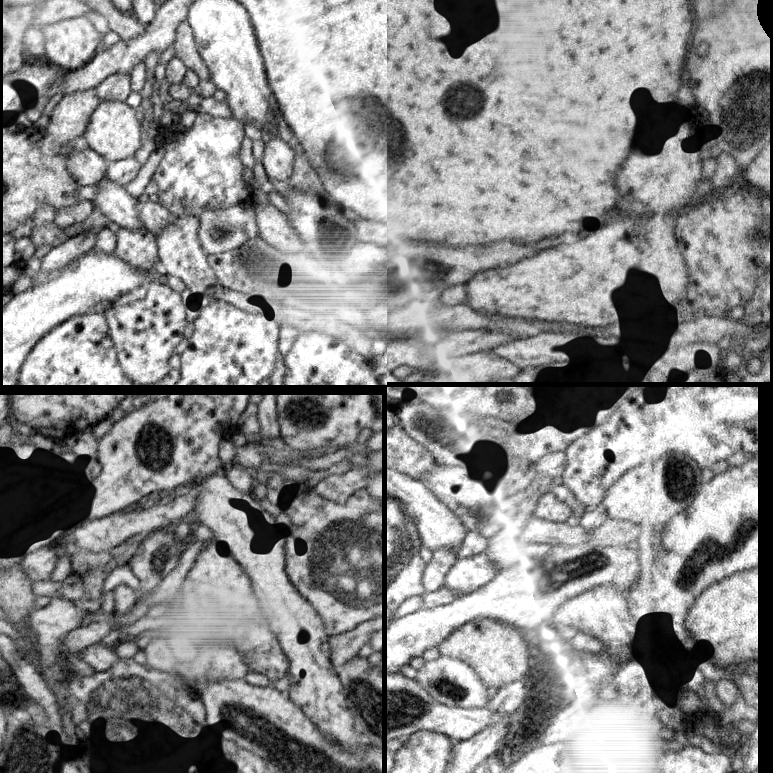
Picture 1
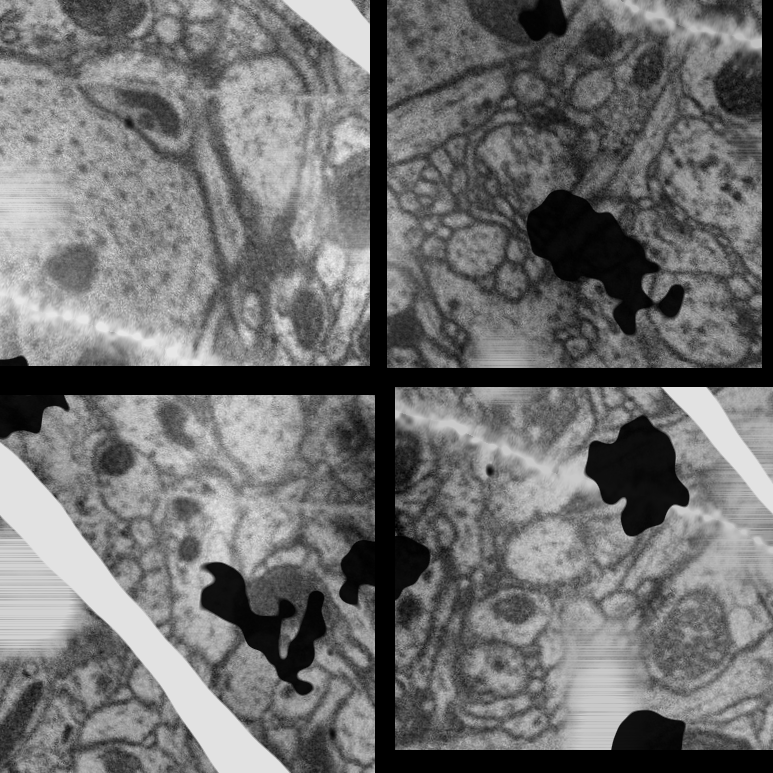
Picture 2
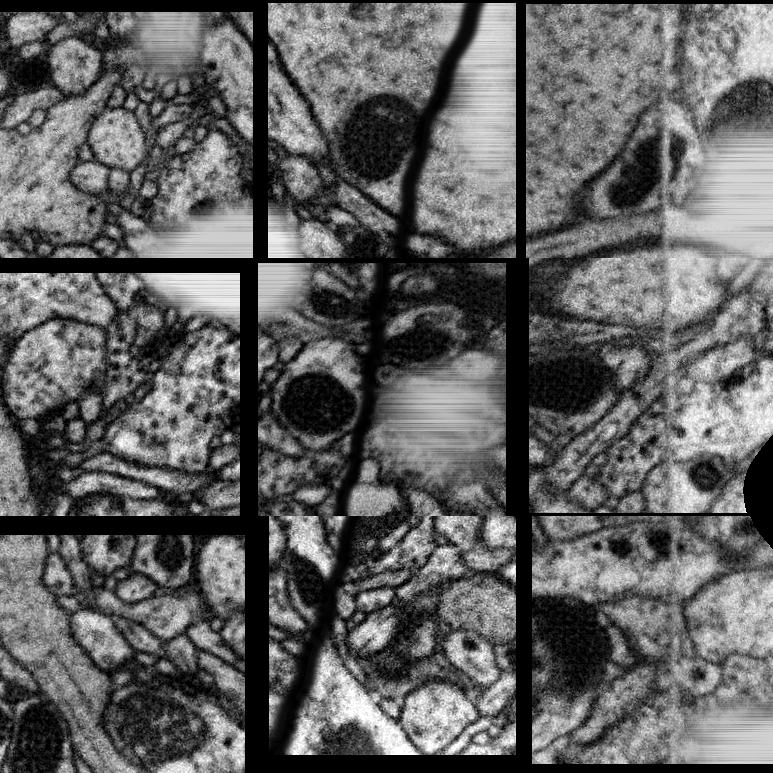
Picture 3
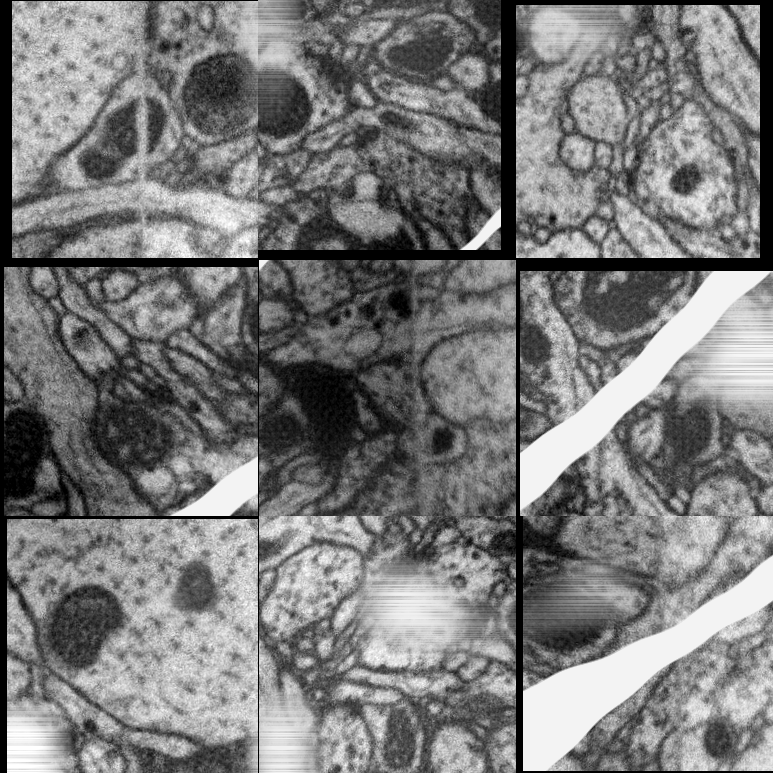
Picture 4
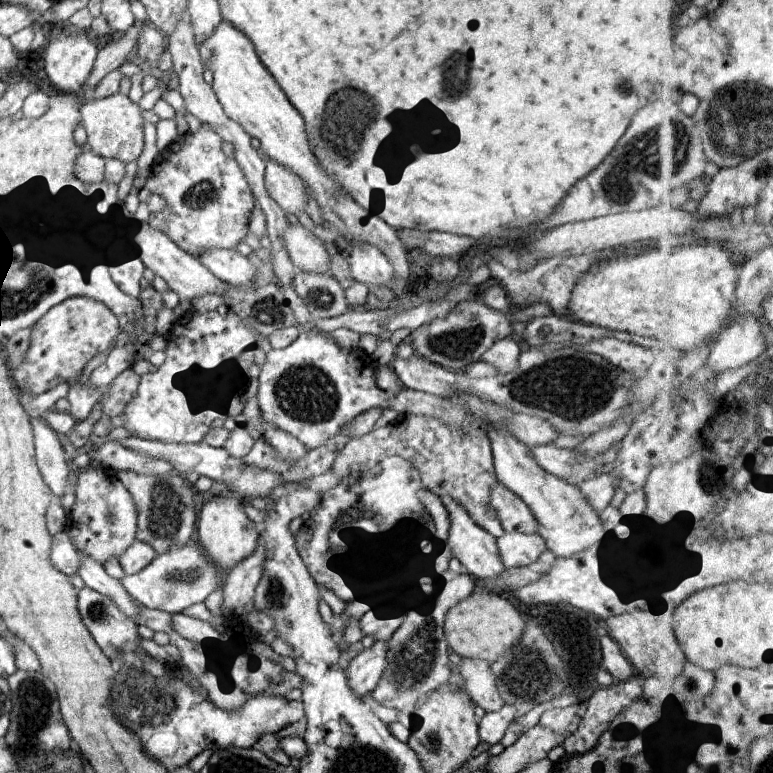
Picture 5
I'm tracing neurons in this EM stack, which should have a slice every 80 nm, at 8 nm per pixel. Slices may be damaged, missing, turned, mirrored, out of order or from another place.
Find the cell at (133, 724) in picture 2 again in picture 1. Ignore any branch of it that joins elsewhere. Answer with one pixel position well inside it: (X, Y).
(440, 528)

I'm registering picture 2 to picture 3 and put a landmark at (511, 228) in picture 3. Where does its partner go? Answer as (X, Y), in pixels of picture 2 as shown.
(200, 231)

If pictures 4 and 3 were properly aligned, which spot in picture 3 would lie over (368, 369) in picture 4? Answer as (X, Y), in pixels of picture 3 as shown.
(623, 604)

